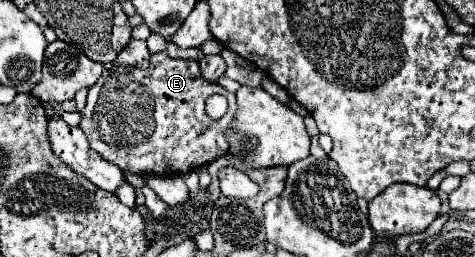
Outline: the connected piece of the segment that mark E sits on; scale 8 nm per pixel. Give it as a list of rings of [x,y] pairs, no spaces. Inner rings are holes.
[[[157,53],[151,55],[151,65],[147,69],[125,65],[105,69],[99,81],[89,89],[87,105],[79,113],[79,127],[93,151],[105,161],[117,163],[121,169],[139,175],[177,175],[179,171],[209,165],[225,155],[229,147],[225,129],[233,121],[235,111],[235,93],[205,81],[197,61],[181,61],[171,59],[167,53]],[[215,93],[229,101],[227,113],[217,121],[205,113],[205,99]]]

